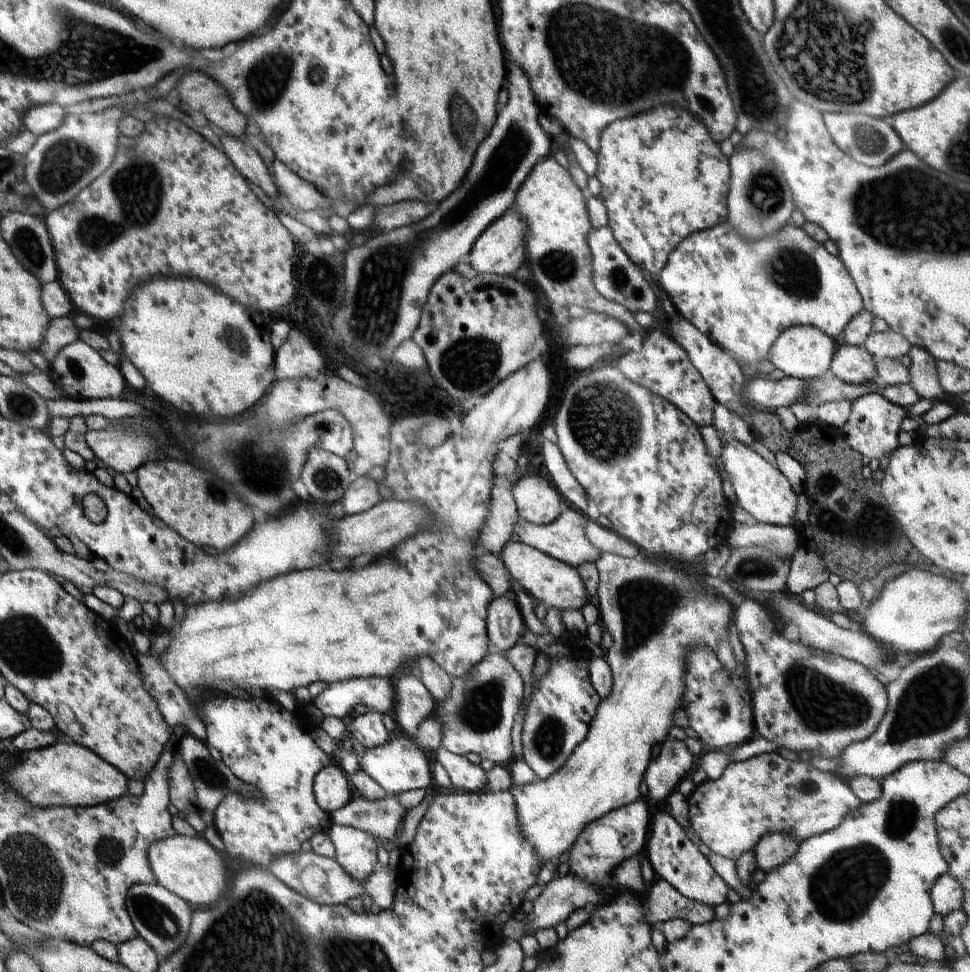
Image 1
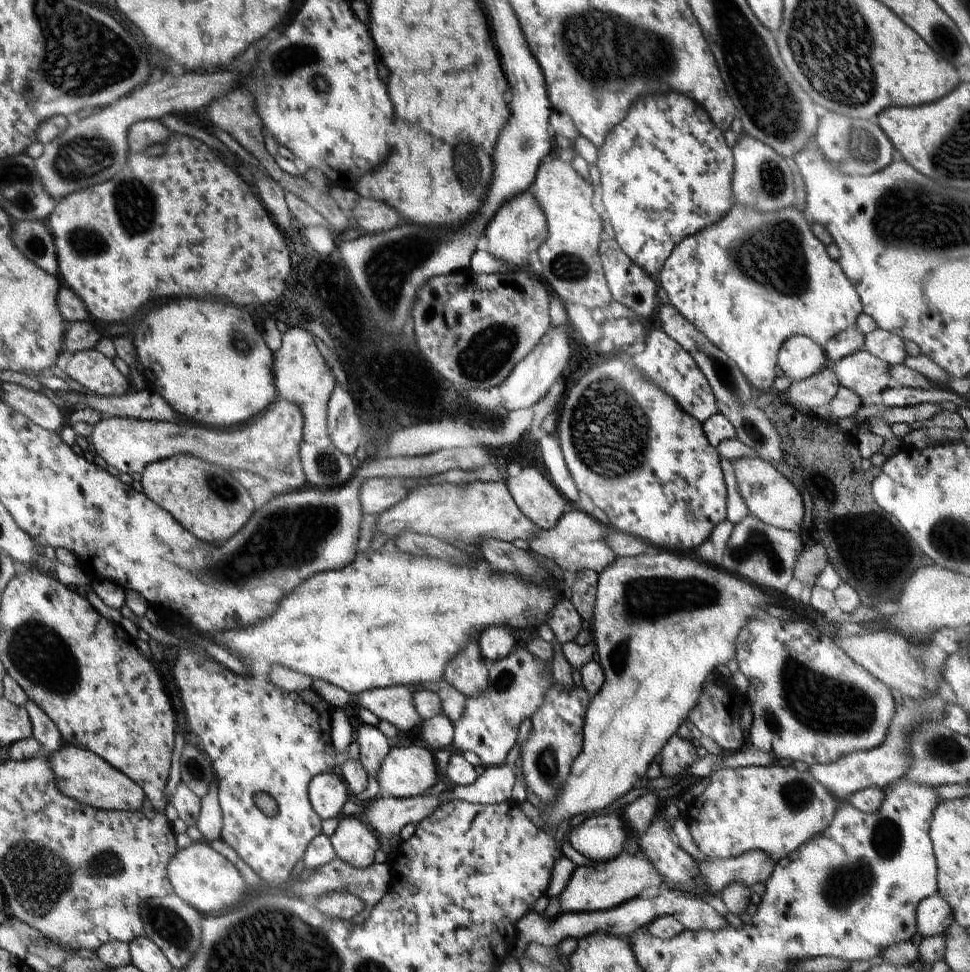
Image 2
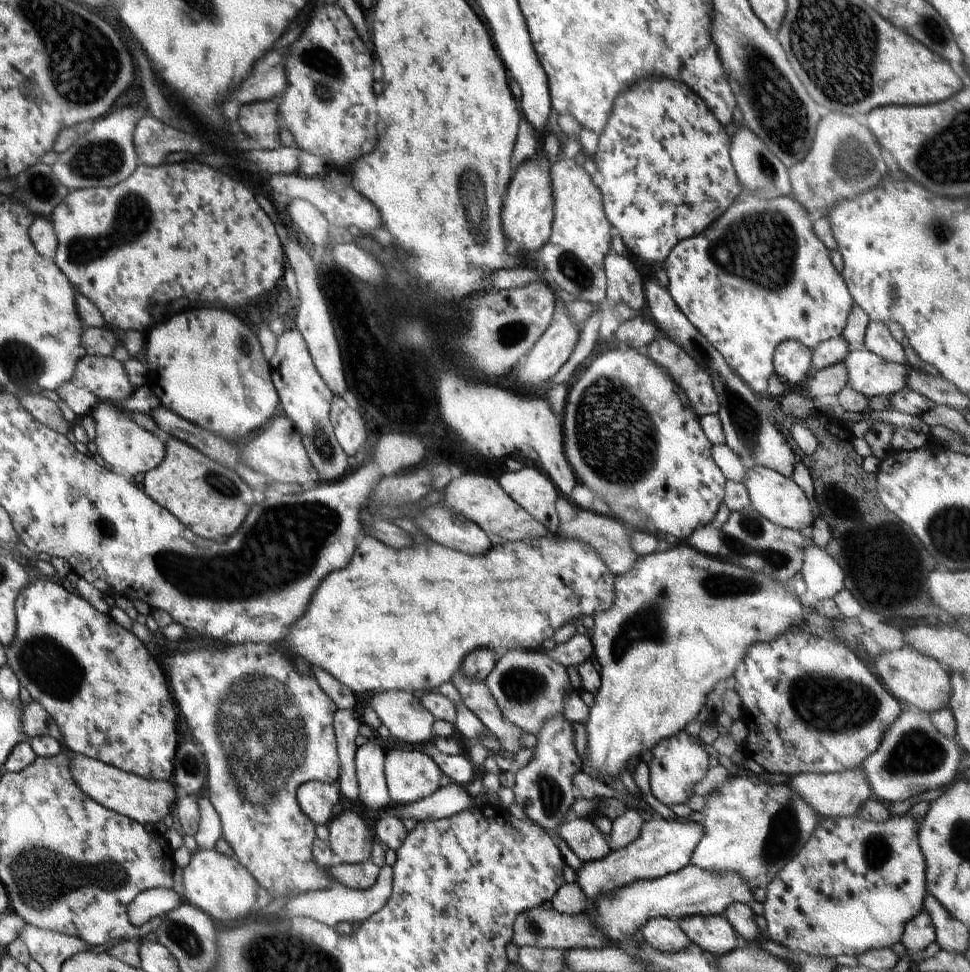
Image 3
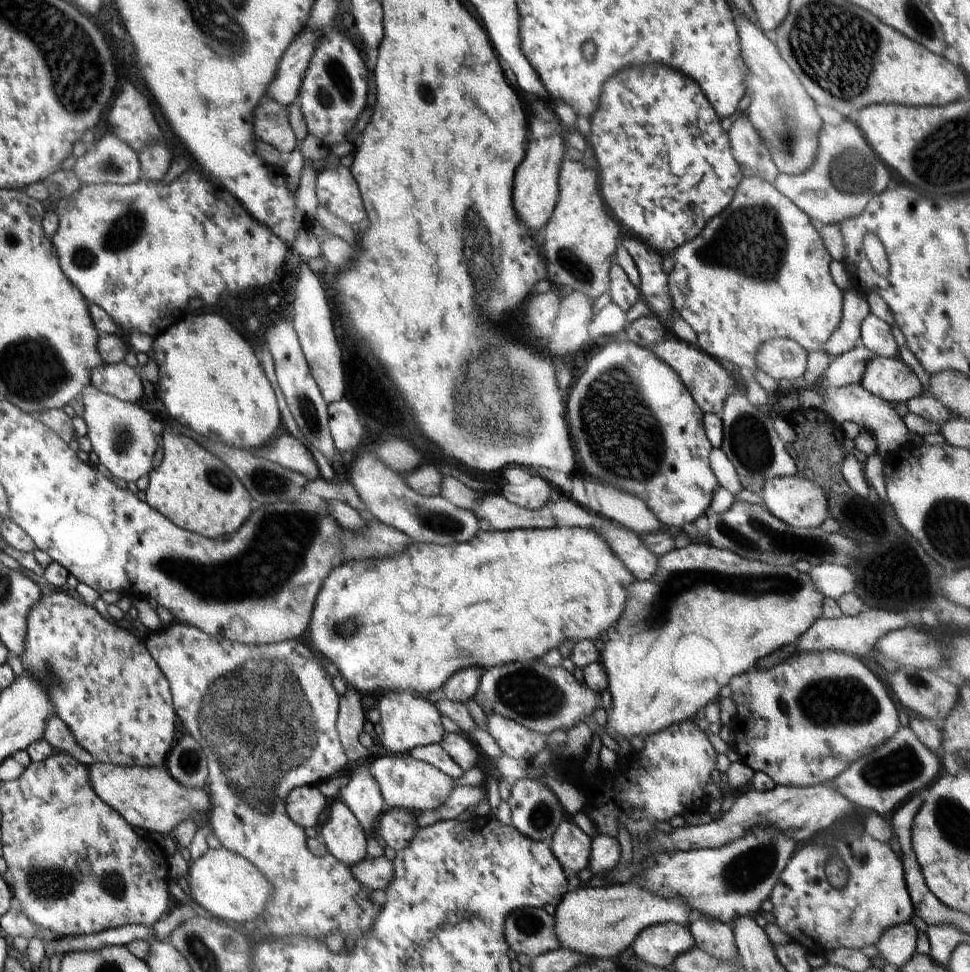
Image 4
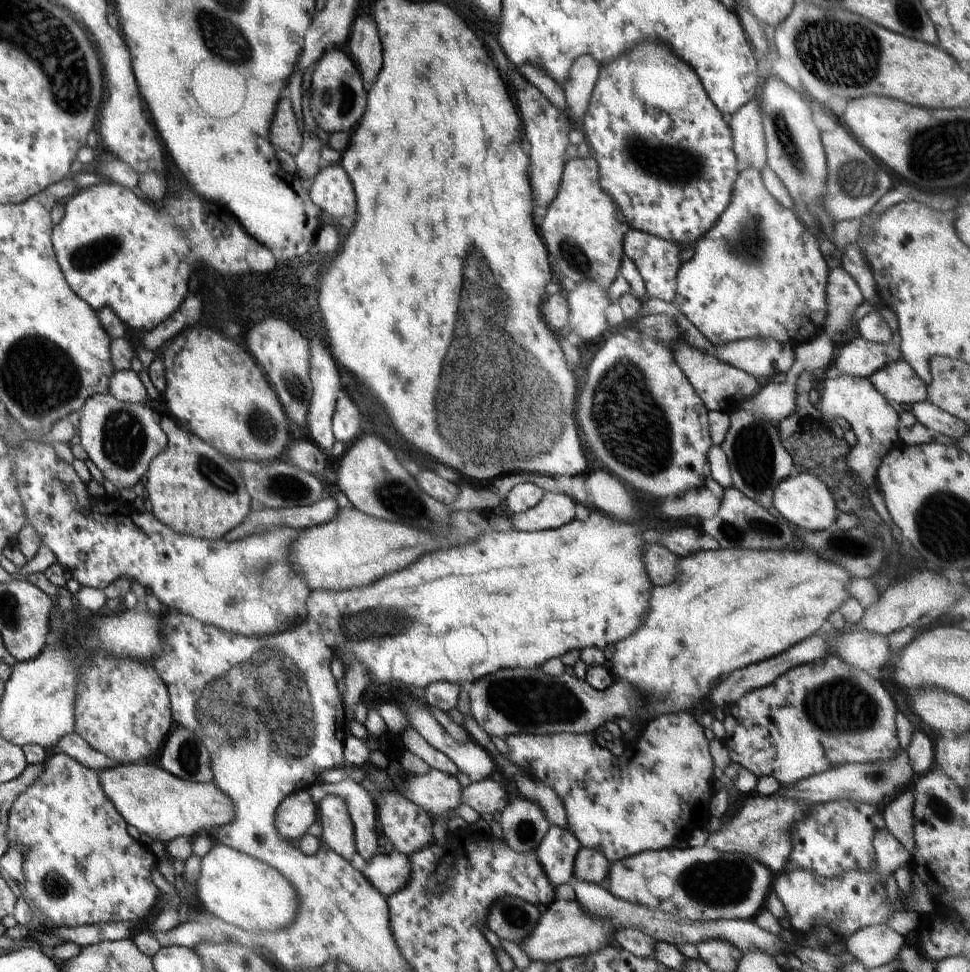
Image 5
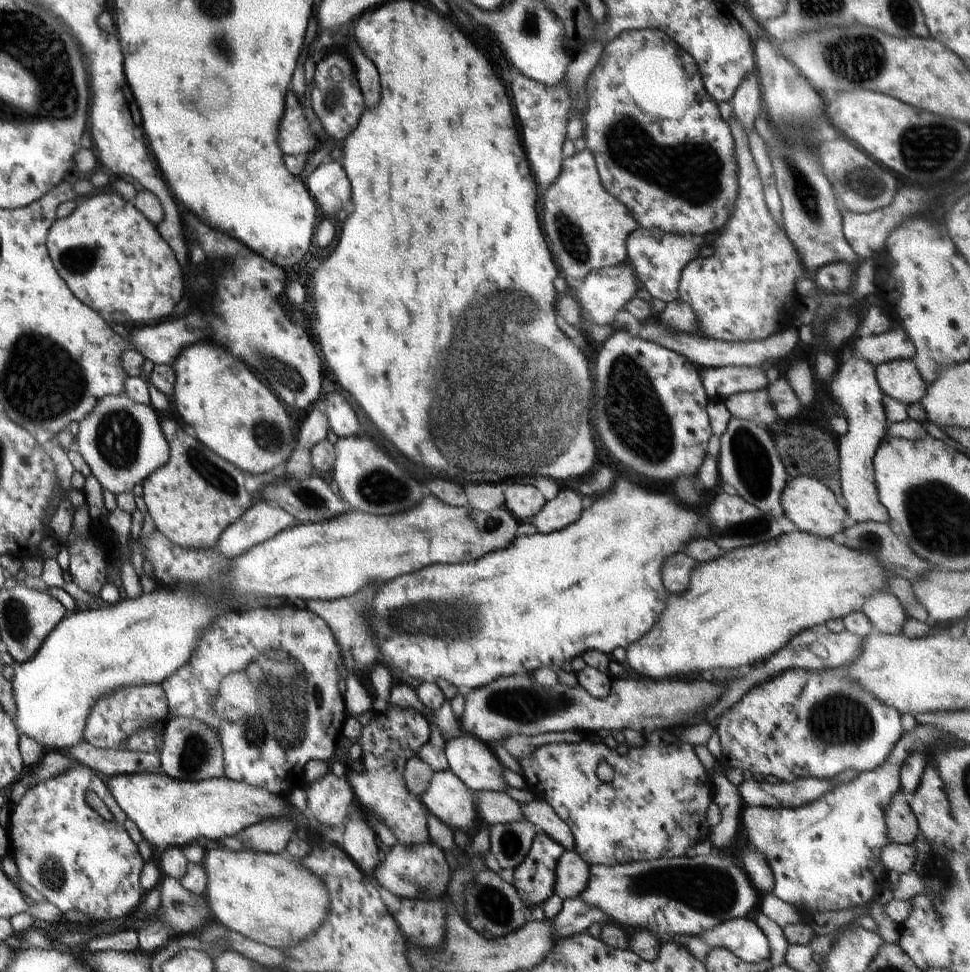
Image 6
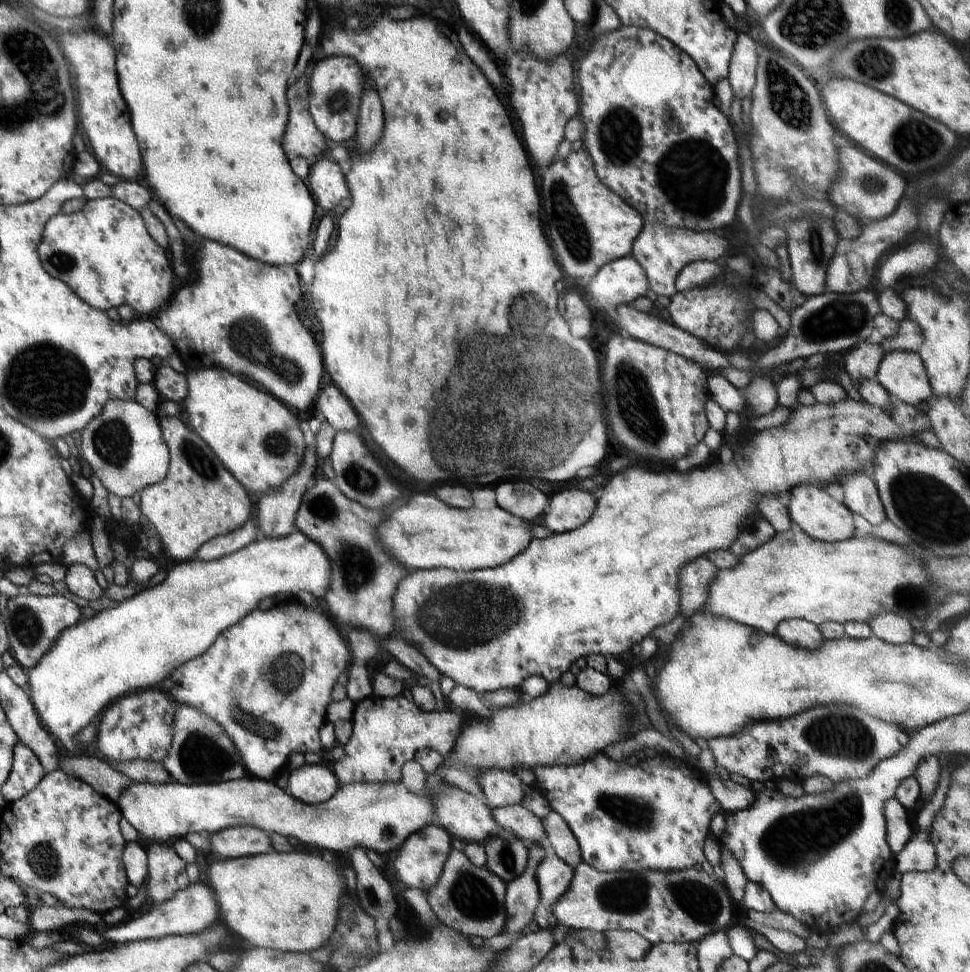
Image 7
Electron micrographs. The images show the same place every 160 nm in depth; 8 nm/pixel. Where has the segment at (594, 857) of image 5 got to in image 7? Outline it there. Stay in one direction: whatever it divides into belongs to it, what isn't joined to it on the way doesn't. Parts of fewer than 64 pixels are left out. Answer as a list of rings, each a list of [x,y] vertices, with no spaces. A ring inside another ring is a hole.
[[[550,847],[545,848],[545,857],[535,868],[535,881],[541,903],[550,908],[560,898],[573,879],[574,869],[562,860]]]

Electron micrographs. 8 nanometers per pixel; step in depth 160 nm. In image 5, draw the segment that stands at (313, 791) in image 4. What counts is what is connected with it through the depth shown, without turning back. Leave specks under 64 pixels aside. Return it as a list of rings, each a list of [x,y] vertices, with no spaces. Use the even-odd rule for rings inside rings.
[[[299,787],[280,801],[275,812],[274,826],[282,838],[299,840],[318,821],[317,815],[317,807],[310,797],[308,787]]]

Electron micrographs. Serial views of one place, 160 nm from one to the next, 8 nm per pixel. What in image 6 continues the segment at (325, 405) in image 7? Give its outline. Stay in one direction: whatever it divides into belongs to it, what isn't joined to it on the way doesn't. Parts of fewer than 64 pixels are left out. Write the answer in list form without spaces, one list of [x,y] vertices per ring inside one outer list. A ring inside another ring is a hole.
[[[328,393],[322,398],[322,406],[329,428],[335,432],[336,436],[340,438],[358,434],[360,424],[346,398],[340,394]]]

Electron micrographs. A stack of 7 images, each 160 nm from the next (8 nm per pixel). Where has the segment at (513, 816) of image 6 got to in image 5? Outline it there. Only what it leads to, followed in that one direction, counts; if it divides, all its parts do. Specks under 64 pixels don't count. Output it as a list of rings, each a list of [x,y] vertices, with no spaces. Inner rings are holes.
[[[484,779],[470,783],[463,789],[461,802],[468,804],[478,812],[480,817],[493,815],[507,804],[507,794],[504,788],[492,779]]]

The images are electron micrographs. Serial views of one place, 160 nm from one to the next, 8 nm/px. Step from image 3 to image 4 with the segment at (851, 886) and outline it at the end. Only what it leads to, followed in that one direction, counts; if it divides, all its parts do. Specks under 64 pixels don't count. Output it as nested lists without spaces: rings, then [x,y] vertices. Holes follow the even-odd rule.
[[[864,830],[862,835],[847,835],[835,841],[834,847],[819,847],[815,842],[806,843],[799,845],[789,858],[785,870],[780,873],[770,895],[772,913],[780,930],[790,936],[790,941],[804,946],[808,953],[820,955],[837,948],[860,950],[864,946],[872,946],[884,929],[916,919],[903,876],[901,858],[892,852],[889,845],[872,838]],[[834,853],[838,853],[847,865],[848,884],[843,887],[833,887],[826,878],[825,862]]]

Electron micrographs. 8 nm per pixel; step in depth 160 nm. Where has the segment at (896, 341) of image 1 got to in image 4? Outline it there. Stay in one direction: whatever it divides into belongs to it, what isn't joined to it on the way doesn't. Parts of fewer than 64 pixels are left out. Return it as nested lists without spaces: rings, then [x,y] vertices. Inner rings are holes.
[[[872,312],[862,321],[860,344],[876,356],[899,356],[899,346],[892,335],[891,326]]]

